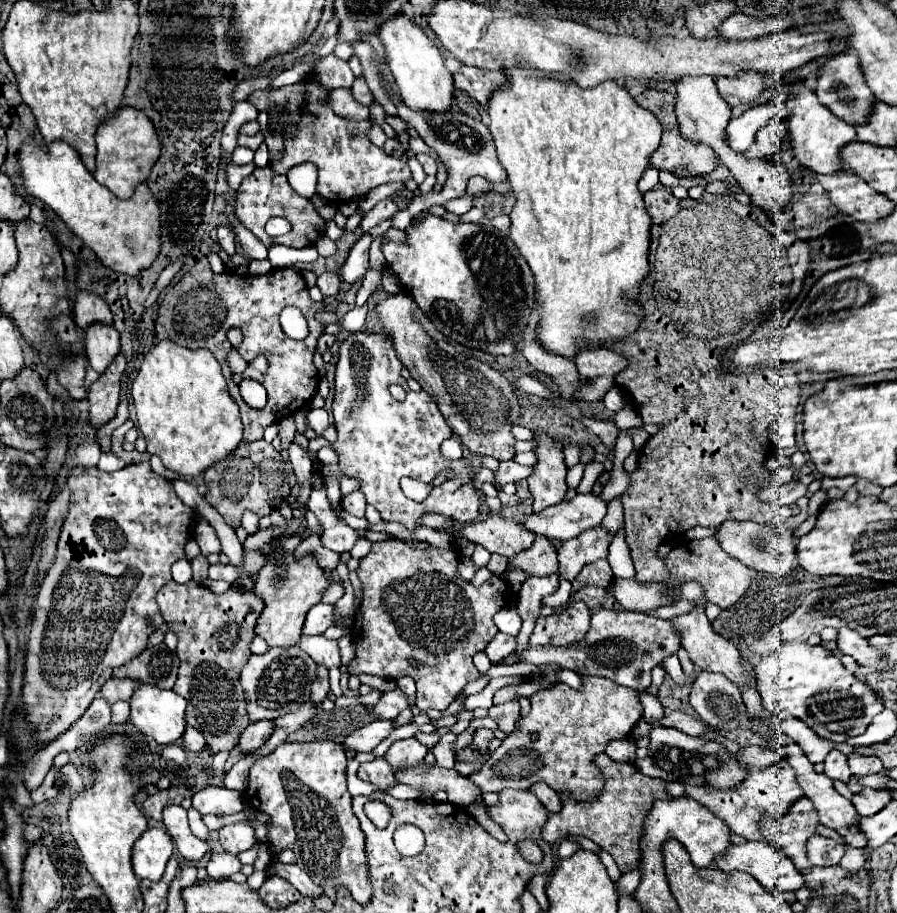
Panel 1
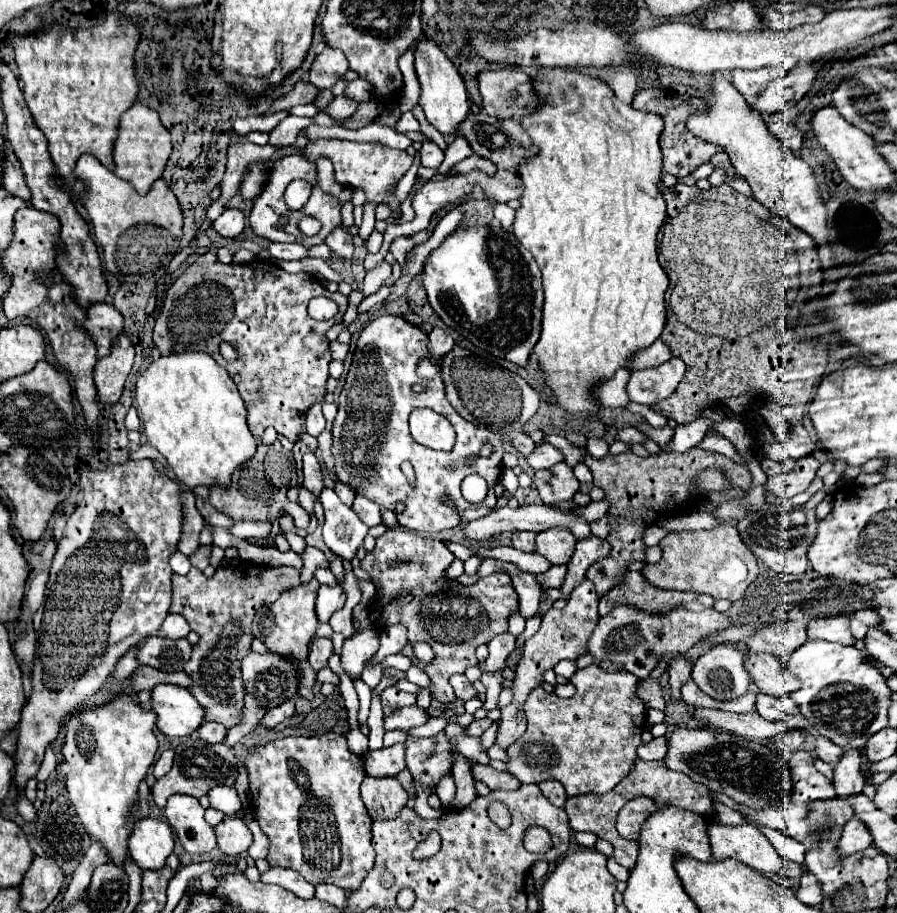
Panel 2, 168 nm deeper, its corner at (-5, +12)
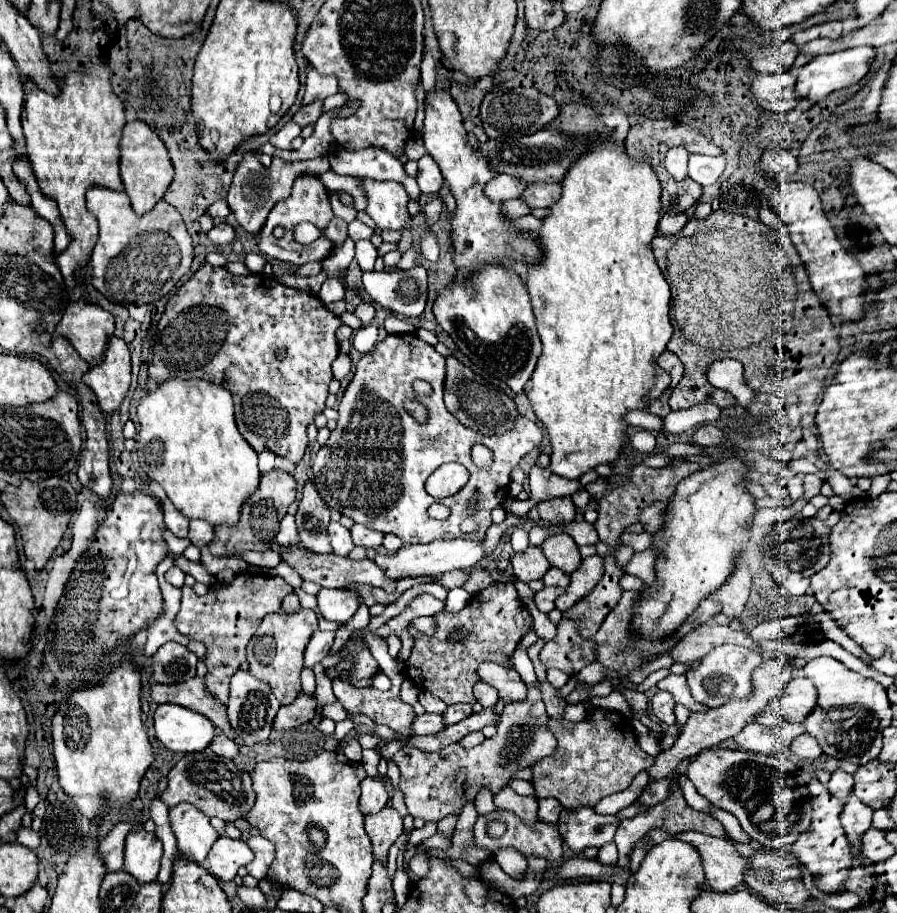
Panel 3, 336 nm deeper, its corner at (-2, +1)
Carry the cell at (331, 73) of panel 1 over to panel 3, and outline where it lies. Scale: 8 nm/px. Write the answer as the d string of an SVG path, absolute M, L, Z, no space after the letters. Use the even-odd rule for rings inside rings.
M316 69L308 71L304 103L312 103L316 99L326 99L328 95L338 91L338 77L336 75L322 75Z

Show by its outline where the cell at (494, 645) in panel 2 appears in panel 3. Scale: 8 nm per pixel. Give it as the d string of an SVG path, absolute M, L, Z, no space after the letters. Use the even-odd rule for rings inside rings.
M476 681L474 685L474 697L476 701L480 701L484 707L490 707L498 701L498 691L496 687L492 687L490 683L484 683L484 681Z

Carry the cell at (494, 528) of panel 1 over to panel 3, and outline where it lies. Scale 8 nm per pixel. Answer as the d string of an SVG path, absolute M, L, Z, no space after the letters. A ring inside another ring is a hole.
M532 545L528 549L520 551L520 553L514 553L512 559L510 559L510 565L512 565L514 575L524 583L528 583L532 579L540 579L550 567L542 549L532 547Z

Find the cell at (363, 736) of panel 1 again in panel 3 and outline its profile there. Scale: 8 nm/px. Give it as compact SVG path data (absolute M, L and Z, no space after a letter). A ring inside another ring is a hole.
M424 713L420 717L416 717L412 721L412 731L414 735L434 735L438 731L444 729L444 721L442 721L442 715L430 715L430 713Z

